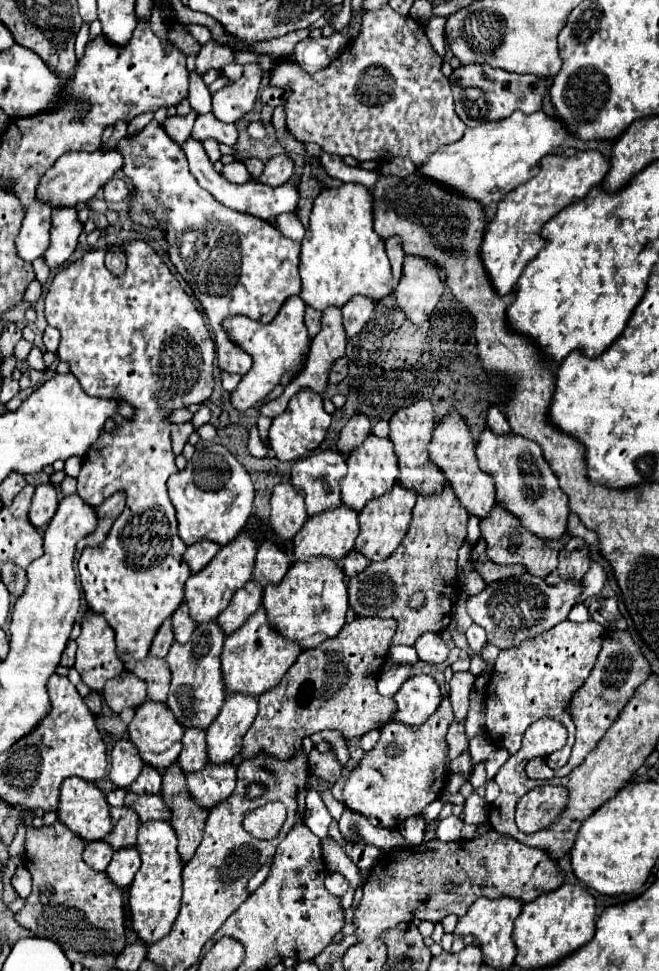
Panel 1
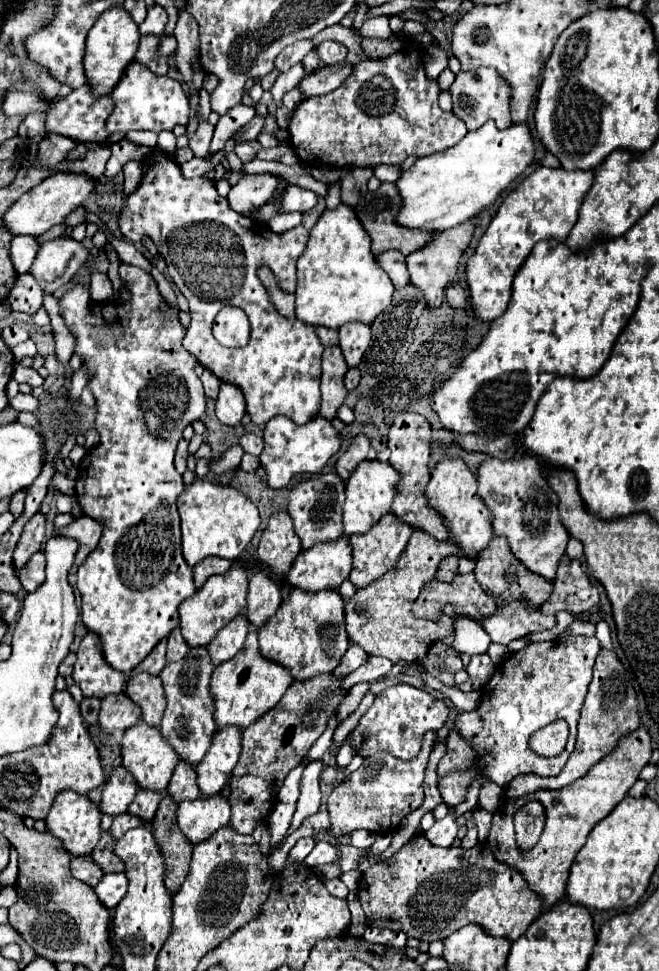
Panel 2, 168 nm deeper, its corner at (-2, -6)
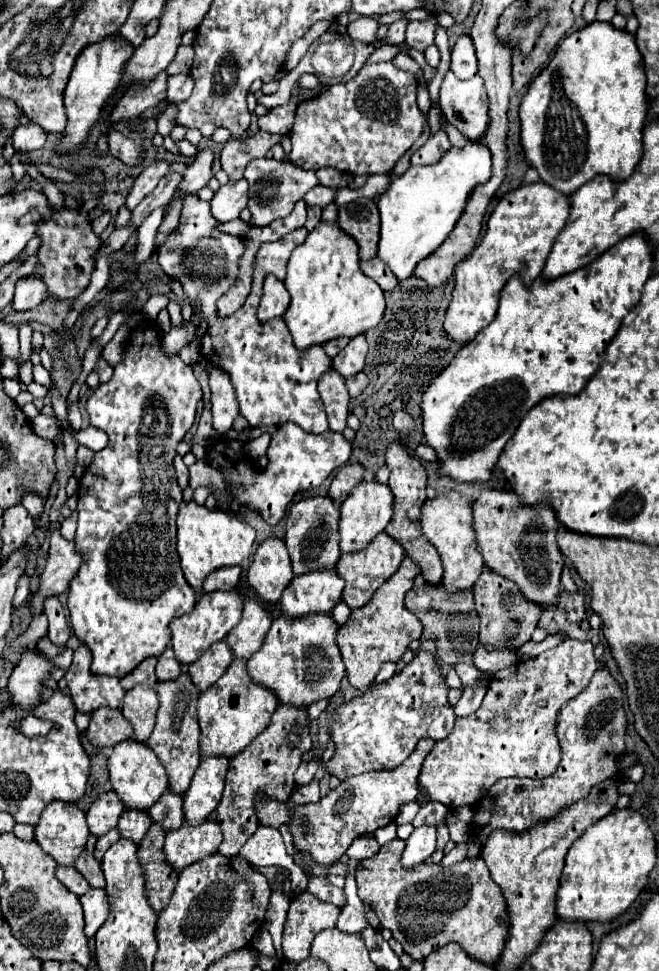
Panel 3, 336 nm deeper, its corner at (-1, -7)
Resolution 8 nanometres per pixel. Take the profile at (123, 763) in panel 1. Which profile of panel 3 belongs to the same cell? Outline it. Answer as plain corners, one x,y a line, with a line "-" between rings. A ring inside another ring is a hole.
108,791
108,793
100,795
92,803
90,811
86,813
90,833
94,837
102,837
104,833
108,833
112,827
116,827
122,811
124,811
124,805
114,791

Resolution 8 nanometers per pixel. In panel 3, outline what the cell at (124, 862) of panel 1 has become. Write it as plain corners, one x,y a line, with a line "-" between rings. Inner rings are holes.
88,889
80,897
82,909
84,909
84,935
88,939
94,937
94,933
100,929
104,919
108,917
108,903
106,903
106,893
104,889

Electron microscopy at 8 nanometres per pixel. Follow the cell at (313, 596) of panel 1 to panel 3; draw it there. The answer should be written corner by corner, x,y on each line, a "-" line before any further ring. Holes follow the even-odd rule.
316,613
310,617
300,617
300,619
286,619
286,617
278,617
270,631
266,633
266,639
260,647
260,651
256,651
252,655
252,659
248,661
248,675
256,685
262,685
266,689
270,689
280,705
294,705
294,707
308,707
320,699
330,699
336,695
336,691
340,689
340,681
346,675
342,657
340,657
340,649
336,645
336,633
338,633
338,625
334,623
334,619
326,613

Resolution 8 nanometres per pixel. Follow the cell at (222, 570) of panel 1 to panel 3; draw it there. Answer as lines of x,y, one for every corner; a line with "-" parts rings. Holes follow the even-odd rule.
236,591
208,593
208,595
202,595
196,603
198,605
188,615
182,615
170,623
172,649
174,649
176,661
180,661
180,665
194,663
212,643
222,641
228,635
228,631
232,627
236,627
236,623
240,621
240,615
242,615
242,597

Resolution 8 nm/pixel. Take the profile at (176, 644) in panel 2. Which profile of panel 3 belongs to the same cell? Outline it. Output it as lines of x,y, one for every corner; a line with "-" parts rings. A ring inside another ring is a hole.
168,647
160,657
158,657
158,665
156,665
156,677
158,681
174,681
176,675
182,673
182,665
176,661
172,647

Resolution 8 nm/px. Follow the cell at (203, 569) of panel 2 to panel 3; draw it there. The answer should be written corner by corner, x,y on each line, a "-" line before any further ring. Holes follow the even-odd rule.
224,567
224,569
210,573
208,579
204,581
204,593
236,589
236,585
240,581
240,573
242,573
240,567

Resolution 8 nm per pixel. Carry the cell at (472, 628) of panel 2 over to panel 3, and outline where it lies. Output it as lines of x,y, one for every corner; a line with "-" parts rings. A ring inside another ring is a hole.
478,645
476,655
474,655
474,665
480,671
486,671
490,675
498,673
504,667
510,667
516,661
518,661
518,655
516,653
510,653
507,649
488,651
482,645

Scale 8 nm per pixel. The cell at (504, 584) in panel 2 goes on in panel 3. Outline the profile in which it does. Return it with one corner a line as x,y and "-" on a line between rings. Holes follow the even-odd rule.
484,569
472,593
474,593
476,611
480,617
480,645
492,645
494,649
518,651
526,641
530,641
532,631
538,625
542,607
524,601
522,593
518,593
518,587
512,581
506,581
504,577
492,573
490,569

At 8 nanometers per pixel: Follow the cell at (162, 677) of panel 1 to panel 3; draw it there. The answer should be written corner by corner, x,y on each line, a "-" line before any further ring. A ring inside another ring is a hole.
136,685
126,693
122,715
132,723
136,741
144,743
150,737
156,721
156,711
158,711
158,695
154,689

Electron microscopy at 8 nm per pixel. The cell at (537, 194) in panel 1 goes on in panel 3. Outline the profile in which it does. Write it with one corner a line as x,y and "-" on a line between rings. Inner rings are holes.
546,183
522,185
522,187
514,189
512,193
504,195
504,199
496,205
494,213
490,215
490,219
486,223
486,233
480,239
480,243
476,245
476,249
464,261
460,261
460,265
456,265
456,269
454,269
452,301
446,309
446,319
444,319
444,331
446,331
448,339
452,339
456,343
468,343
478,335
478,331
482,331
486,325
490,325
490,321
496,317
500,291
512,275
518,275
524,281
524,285
530,285
542,273
546,257
552,249
552,243
566,223
568,209
570,209
568,197
564,193
552,189

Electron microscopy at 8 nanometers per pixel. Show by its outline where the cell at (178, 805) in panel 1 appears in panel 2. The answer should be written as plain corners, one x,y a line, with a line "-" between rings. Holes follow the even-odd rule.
163,794
151,828
165,856
165,884
171,892
177,892
189,872
193,844
189,844
189,840
181,836
181,828
177,828
177,804
169,800
169,794

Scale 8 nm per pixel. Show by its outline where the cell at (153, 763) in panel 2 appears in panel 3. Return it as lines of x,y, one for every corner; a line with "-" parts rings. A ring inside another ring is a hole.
134,739
122,741
112,749
112,755
108,757
108,775
114,793
120,797
120,801
124,801
124,809
128,811
148,811
168,789
168,775
158,757
152,753
152,749
148,749
148,745
142,745

